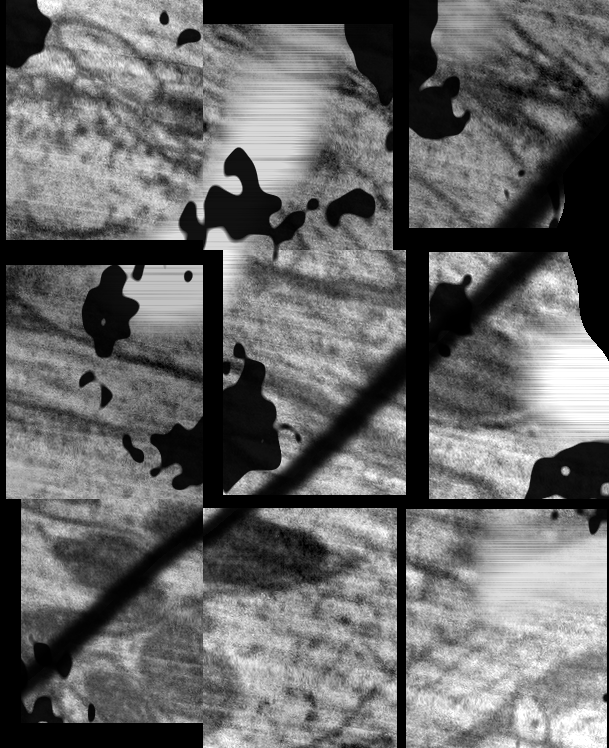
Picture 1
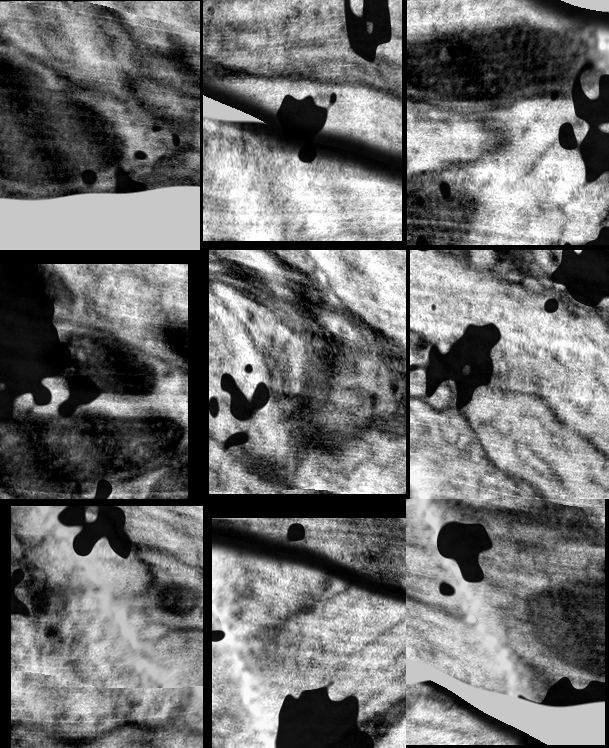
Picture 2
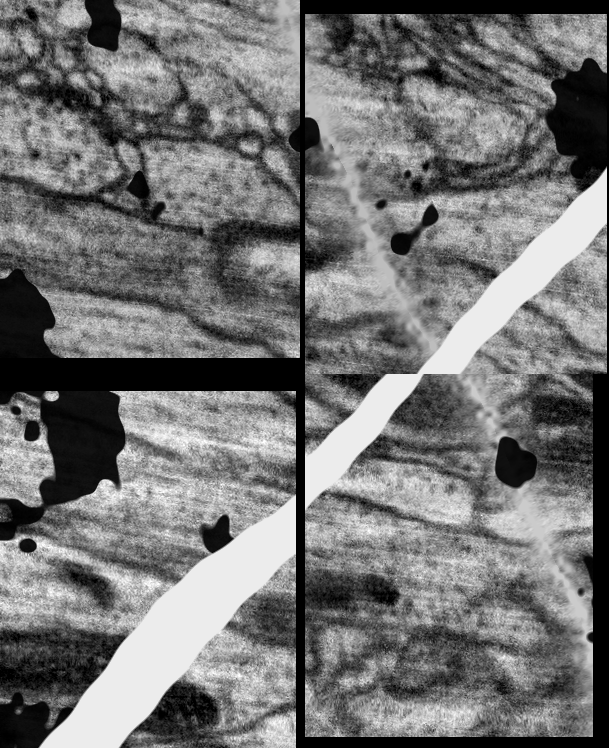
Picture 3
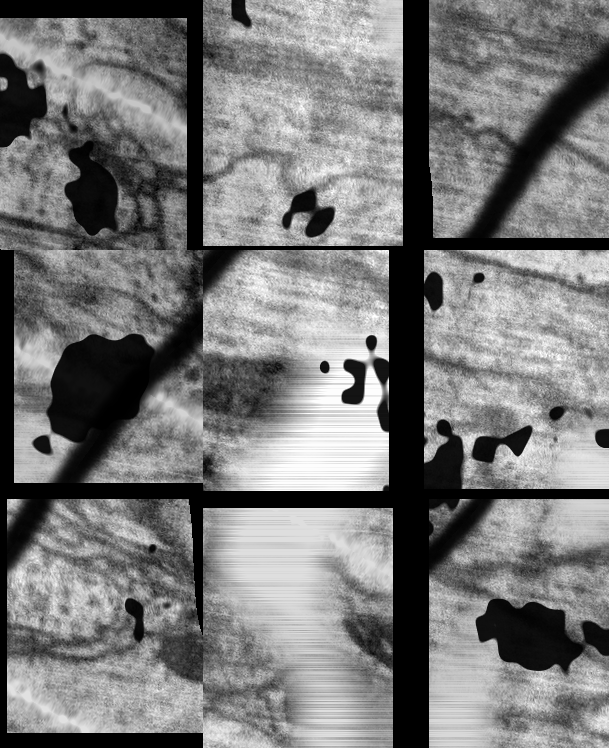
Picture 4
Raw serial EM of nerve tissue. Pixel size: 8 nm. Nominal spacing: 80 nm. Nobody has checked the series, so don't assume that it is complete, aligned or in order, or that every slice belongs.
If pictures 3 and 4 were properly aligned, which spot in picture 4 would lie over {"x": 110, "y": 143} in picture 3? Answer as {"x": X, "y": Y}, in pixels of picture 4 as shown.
{"x": 133, "y": 194}

